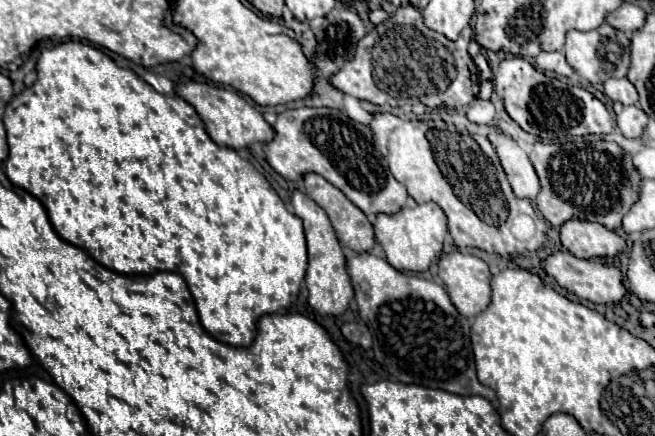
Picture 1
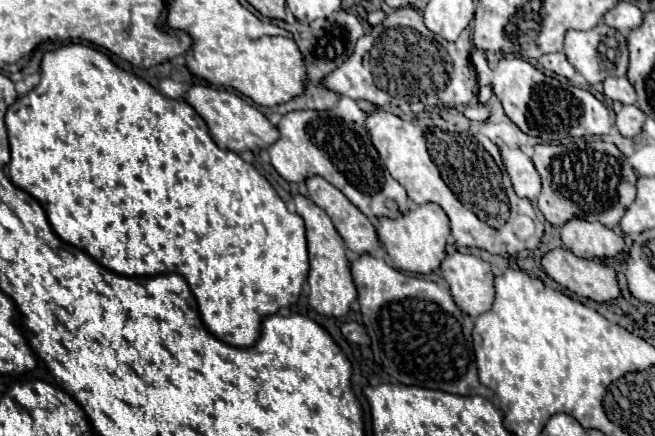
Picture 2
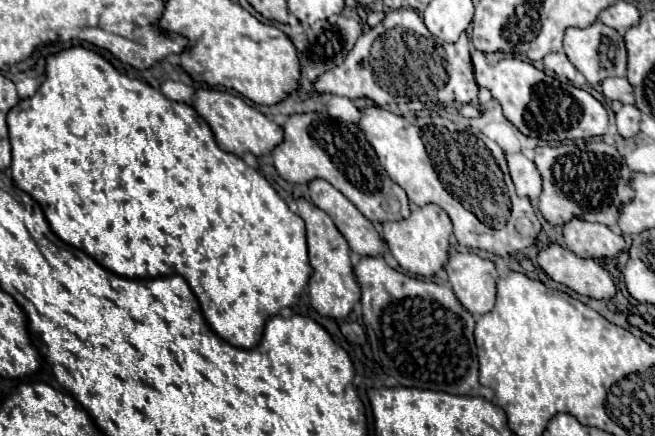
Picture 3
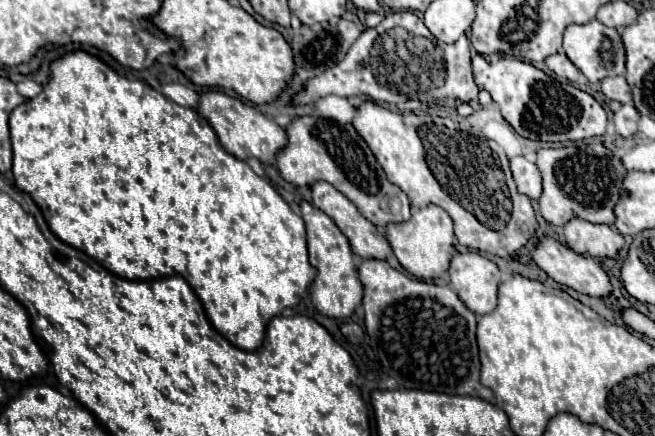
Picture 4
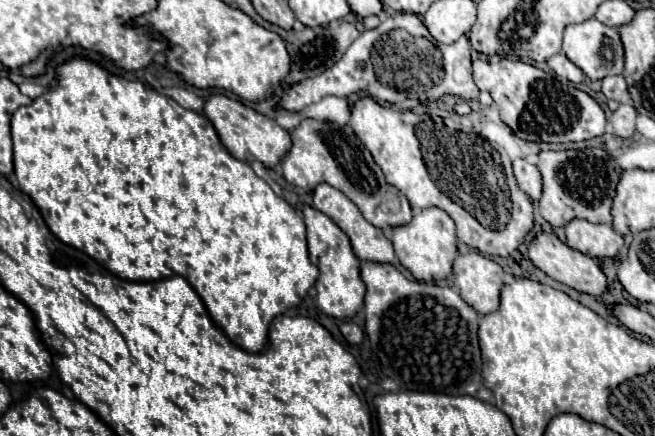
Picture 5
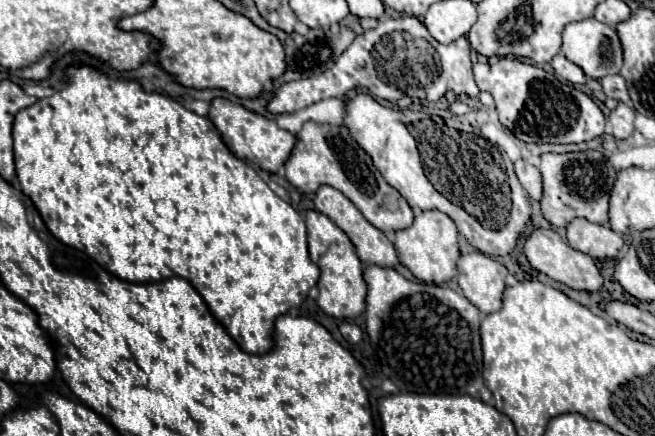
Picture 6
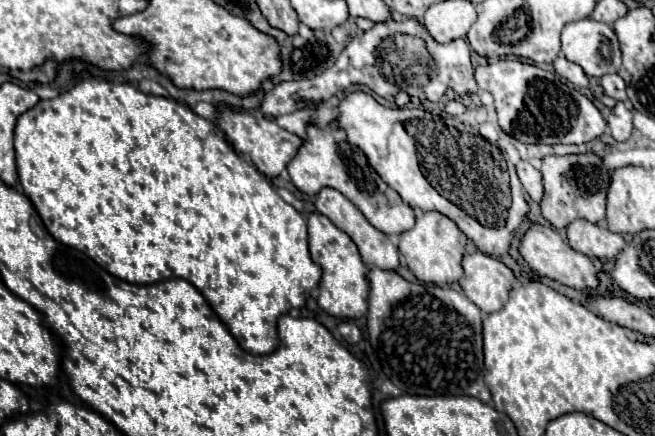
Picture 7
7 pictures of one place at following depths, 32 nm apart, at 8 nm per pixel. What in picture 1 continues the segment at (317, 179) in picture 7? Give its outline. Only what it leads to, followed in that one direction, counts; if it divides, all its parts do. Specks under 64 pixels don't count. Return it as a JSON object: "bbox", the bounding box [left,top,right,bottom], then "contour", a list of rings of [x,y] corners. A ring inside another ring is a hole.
{"bbox":[262,108,408,218],"contour":[[[296,108],[296,110],[284,110],[278,114],[276,122],[272,124],[274,138],[270,142],[262,144],[262,150],[266,154],[268,164],[286,180],[300,180],[304,172],[316,172],[324,176],[330,184],[340,188],[344,196],[354,202],[368,218],[376,216],[376,212],[398,212],[406,206],[408,194],[406,188],[390,174],[386,158],[380,154],[376,146],[376,138],[372,130],[366,124],[354,122],[348,116],[344,116],[340,110],[334,108]]]}

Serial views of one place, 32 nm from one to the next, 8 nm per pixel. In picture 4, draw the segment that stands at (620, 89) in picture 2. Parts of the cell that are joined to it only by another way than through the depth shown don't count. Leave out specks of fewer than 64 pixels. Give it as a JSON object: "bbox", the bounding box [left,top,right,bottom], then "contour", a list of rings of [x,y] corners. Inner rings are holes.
{"bbox":[600,76,632,104],"contour":[[[614,76],[614,78],[604,78],[600,82],[602,86],[602,94],[608,100],[618,100],[622,104],[632,104],[632,90],[626,82],[624,76]]]}

